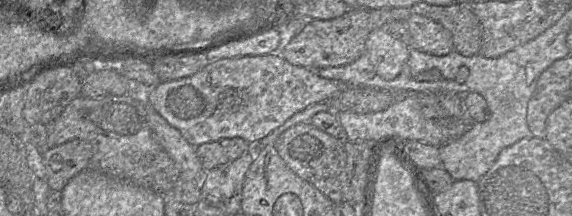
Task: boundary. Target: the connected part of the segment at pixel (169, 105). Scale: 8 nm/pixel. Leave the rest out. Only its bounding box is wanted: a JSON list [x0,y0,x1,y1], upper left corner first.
[147,53,353,147]

